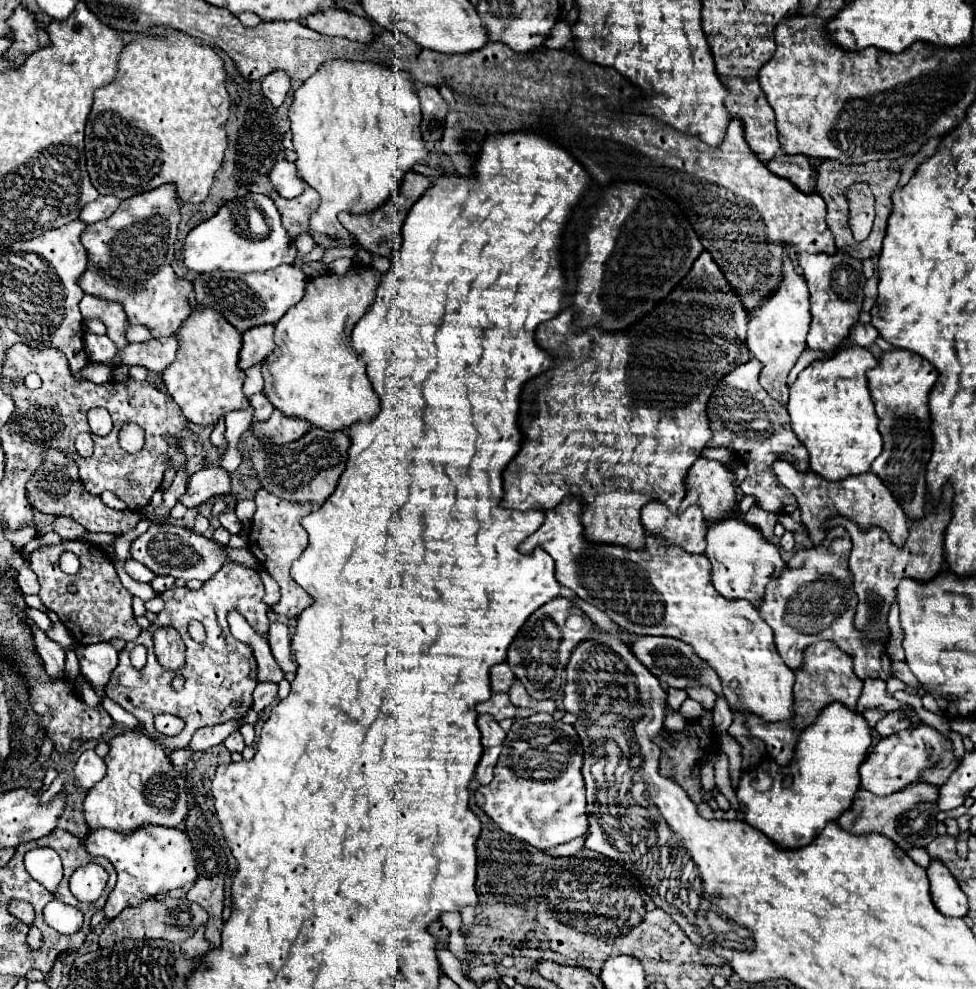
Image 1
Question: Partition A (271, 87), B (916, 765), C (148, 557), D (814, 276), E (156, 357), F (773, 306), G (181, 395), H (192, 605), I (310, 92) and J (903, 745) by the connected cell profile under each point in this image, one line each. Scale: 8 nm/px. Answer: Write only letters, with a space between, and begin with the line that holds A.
A
B J
C
D
E
F
G
H
I

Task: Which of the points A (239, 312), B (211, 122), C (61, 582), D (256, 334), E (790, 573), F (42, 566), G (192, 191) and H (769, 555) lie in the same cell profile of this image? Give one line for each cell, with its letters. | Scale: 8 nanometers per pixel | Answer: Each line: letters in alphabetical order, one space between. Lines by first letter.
A
B G
C F
D
E
H

